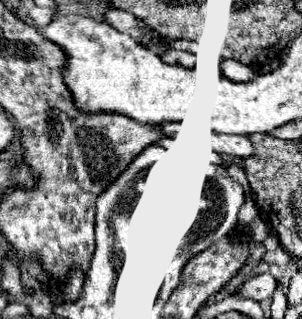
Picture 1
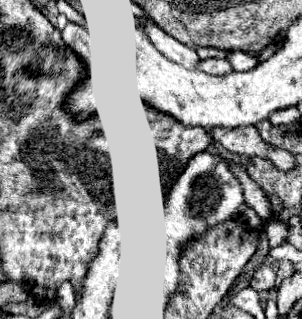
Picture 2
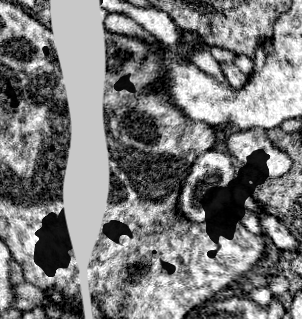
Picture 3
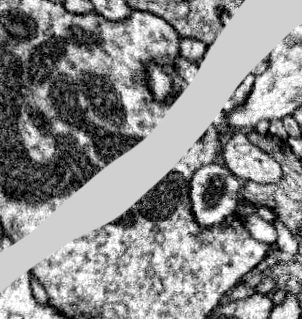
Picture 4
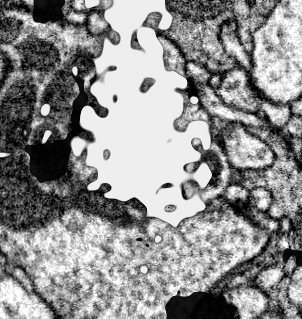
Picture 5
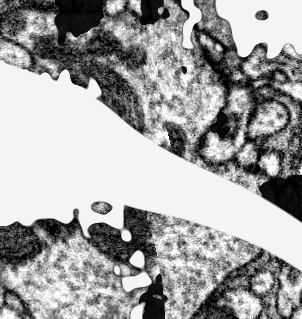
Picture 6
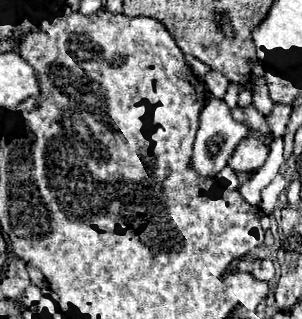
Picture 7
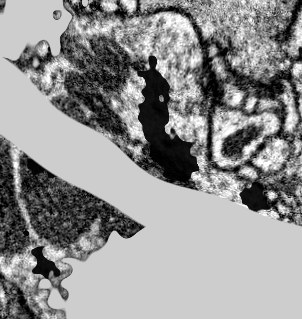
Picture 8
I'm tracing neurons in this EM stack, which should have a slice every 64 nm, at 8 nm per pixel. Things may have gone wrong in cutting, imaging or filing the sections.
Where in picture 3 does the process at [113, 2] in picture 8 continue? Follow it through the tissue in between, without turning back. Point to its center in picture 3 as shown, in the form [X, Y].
[118, 23]

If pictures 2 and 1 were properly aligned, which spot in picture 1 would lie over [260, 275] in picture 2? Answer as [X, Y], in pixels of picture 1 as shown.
[264, 283]

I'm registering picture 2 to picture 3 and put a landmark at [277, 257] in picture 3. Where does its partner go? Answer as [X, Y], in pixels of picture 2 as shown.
[273, 255]

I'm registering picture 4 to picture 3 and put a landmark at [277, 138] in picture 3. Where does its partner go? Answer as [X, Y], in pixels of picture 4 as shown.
[256, 142]

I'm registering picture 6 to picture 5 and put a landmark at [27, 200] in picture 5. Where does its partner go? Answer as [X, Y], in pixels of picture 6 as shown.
[21, 234]

